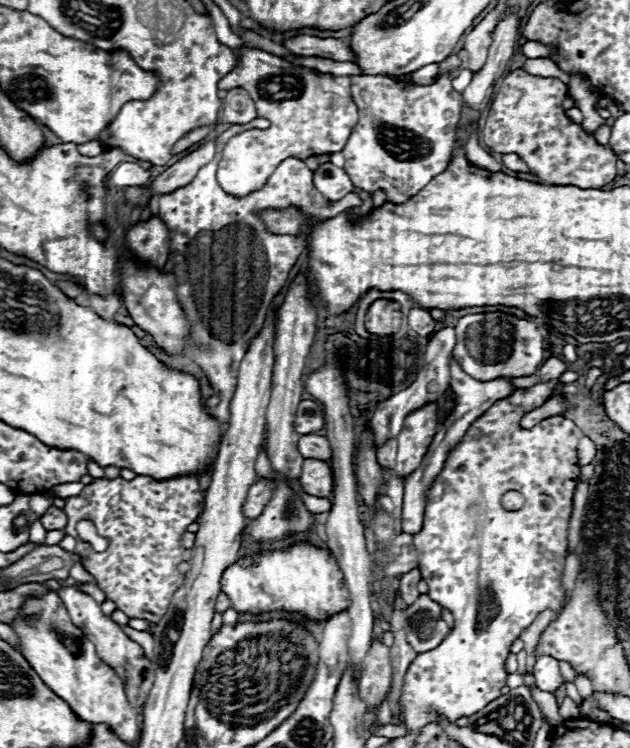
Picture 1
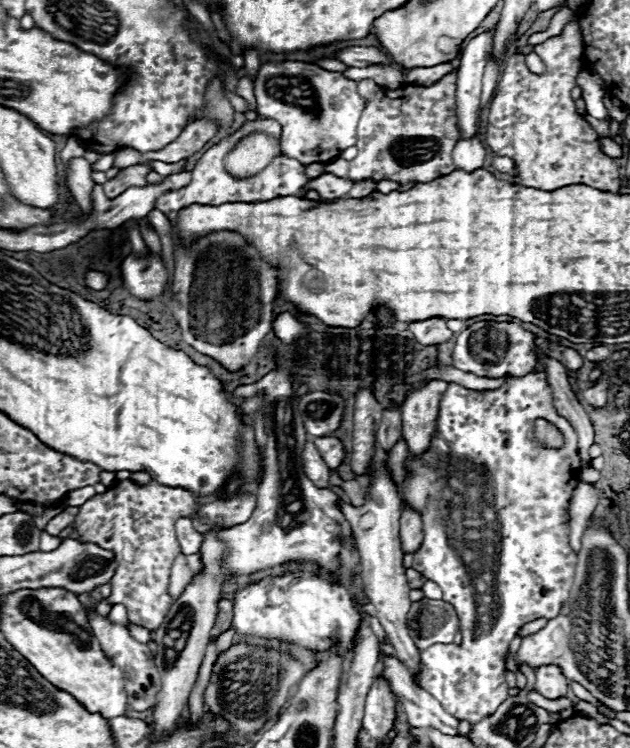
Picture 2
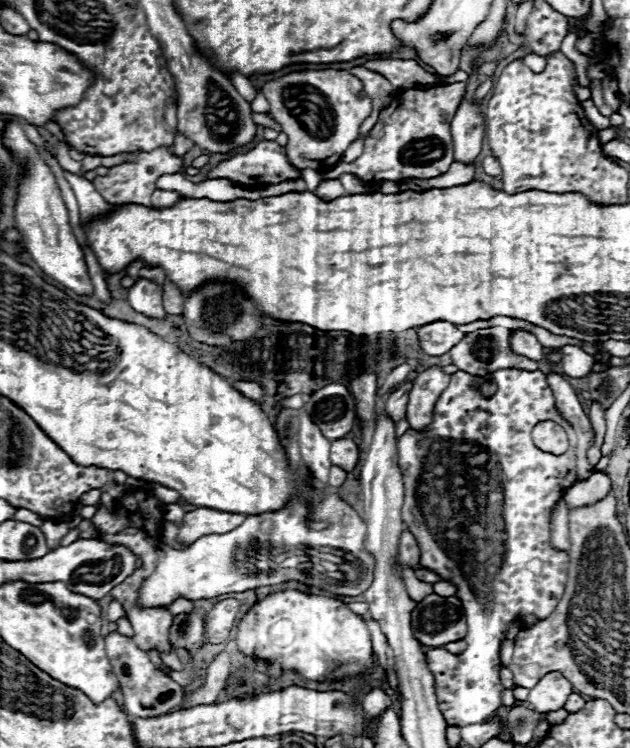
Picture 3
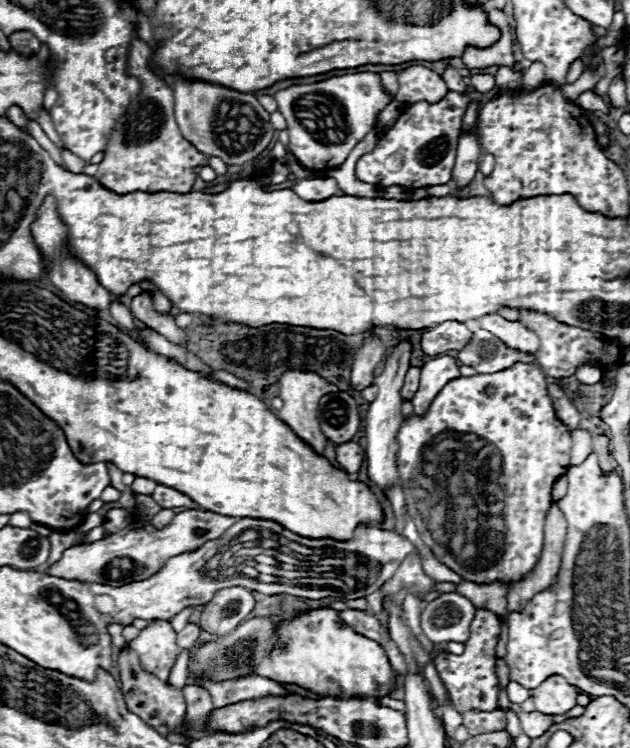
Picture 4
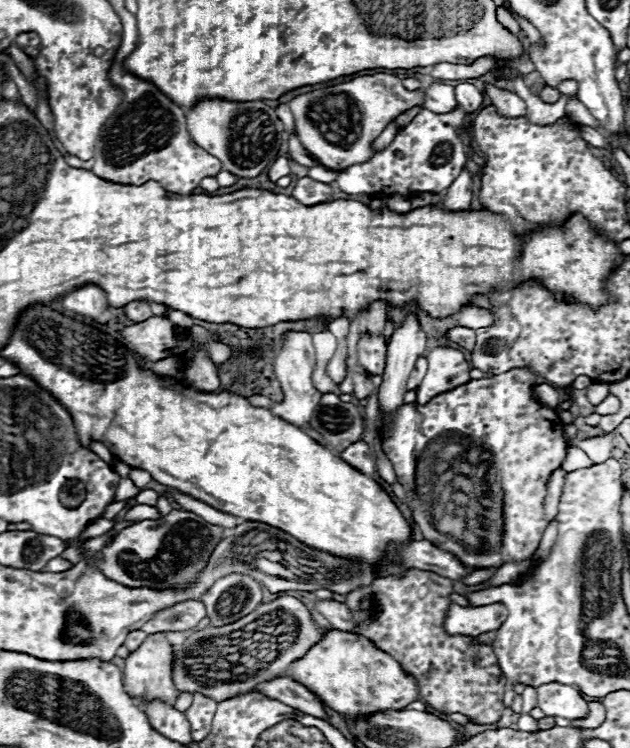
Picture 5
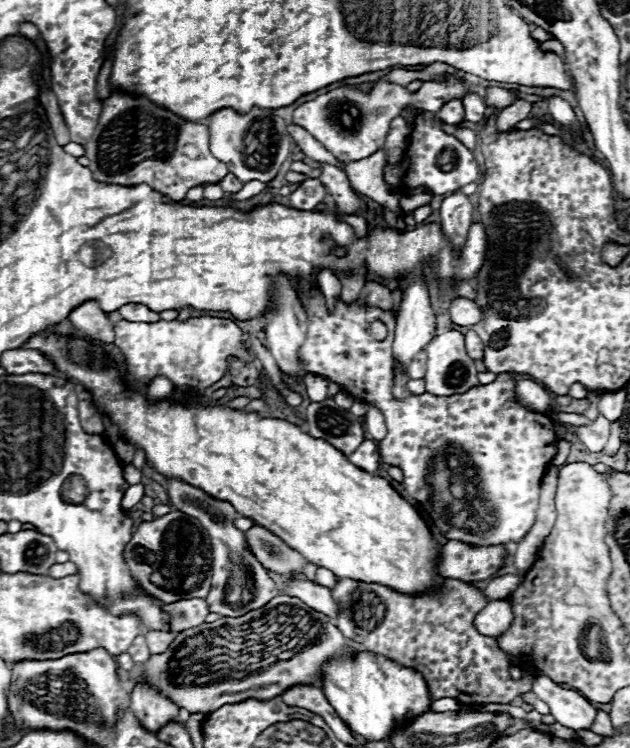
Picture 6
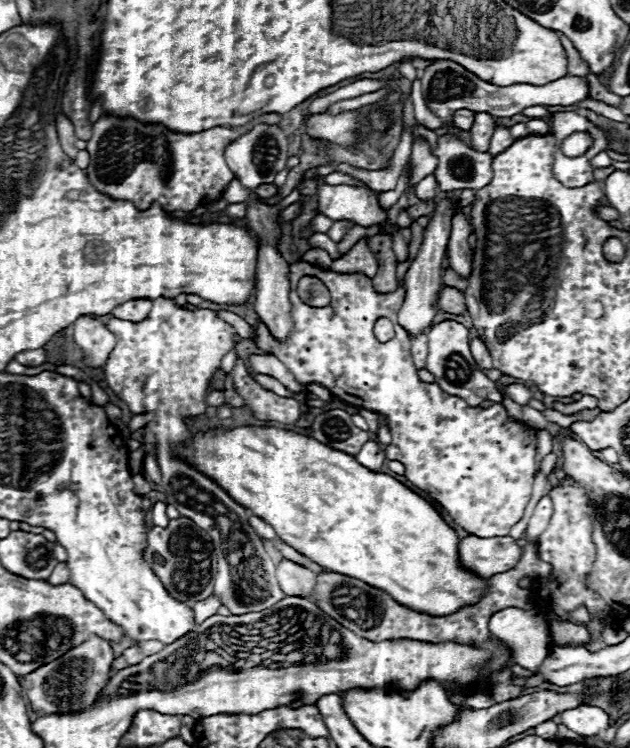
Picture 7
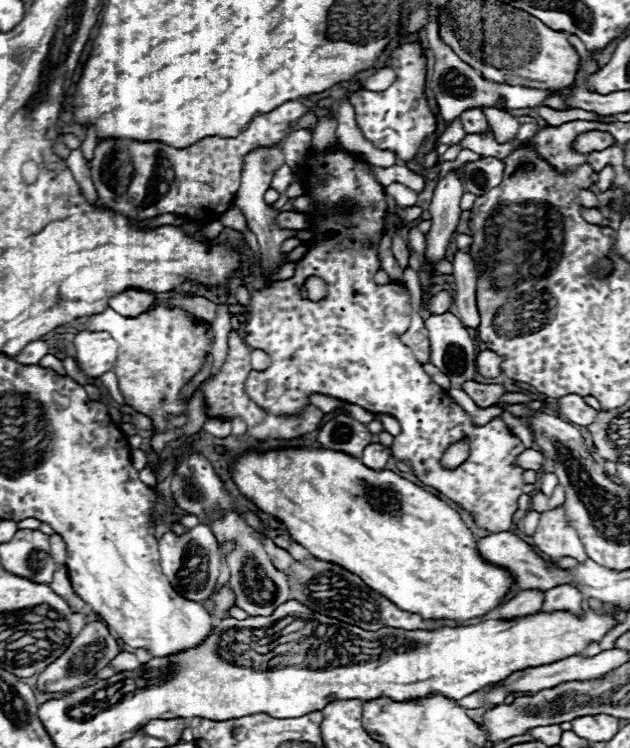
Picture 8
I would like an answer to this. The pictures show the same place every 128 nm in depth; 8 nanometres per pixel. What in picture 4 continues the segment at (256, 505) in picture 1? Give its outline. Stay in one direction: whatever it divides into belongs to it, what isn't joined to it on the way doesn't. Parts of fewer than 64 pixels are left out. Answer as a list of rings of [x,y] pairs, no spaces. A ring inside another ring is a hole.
[[[184,510],[176,514],[170,524],[162,530],[154,528],[150,522],[140,522],[140,524],[130,524],[124,530],[98,540],[90,546],[72,546],[68,548],[60,562],[50,566],[46,574],[66,578],[66,580],[82,580],[82,582],[100,582],[108,586],[124,586],[130,582],[146,580],[152,574],[160,572],[160,568],[166,564],[166,560],[184,554],[184,552],[194,552],[202,544],[216,540],[218,536],[224,534],[232,524],[238,520],[234,516],[224,516],[208,510]]]

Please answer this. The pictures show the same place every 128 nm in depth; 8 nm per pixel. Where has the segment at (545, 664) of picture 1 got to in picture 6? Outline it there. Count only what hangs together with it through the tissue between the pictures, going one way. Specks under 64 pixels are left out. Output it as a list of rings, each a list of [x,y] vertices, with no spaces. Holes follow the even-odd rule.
[[[536,676],[532,692],[550,706],[550,714],[554,716],[554,720],[566,728],[588,730],[596,720],[598,710],[592,706],[590,700],[586,700],[576,690],[558,686],[548,676]]]

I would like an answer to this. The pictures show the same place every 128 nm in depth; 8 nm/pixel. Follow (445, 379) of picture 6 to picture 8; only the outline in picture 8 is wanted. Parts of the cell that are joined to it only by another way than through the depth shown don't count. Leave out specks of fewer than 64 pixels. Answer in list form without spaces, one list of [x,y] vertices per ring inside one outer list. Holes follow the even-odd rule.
[[[448,310],[444,314],[428,316],[426,328],[430,334],[430,348],[432,348],[430,362],[450,378],[452,386],[460,386],[466,380],[476,380],[476,346],[468,330],[462,326],[462,322]]]

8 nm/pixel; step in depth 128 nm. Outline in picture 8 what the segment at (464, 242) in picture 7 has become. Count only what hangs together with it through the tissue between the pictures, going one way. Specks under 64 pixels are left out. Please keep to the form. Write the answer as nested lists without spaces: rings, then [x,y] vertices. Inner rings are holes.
[[[456,252],[454,260],[454,278],[456,278],[456,292],[454,292],[454,306],[458,312],[458,318],[466,328],[478,328],[480,314],[476,306],[476,266],[470,254]]]

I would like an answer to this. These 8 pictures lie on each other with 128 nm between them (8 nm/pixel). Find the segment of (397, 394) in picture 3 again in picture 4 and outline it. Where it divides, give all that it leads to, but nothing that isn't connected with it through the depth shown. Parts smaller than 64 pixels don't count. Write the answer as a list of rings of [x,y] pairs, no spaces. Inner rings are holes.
[[[412,366],[412,368],[408,370],[408,374],[406,374],[404,386],[402,386],[402,390],[400,390],[402,398],[404,398],[404,400],[412,400],[412,396],[414,396],[416,390],[418,390],[418,386],[420,386],[420,368],[418,368],[418,366]]]

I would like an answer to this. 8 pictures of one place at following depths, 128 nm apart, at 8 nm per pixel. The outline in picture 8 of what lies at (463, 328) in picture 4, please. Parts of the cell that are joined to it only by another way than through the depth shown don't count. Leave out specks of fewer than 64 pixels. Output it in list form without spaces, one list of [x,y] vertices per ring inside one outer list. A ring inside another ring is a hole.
[[[480,350],[478,352],[476,366],[478,366],[478,372],[484,378],[496,378],[496,376],[500,376],[500,356],[494,354],[494,352],[490,352],[490,350]]]

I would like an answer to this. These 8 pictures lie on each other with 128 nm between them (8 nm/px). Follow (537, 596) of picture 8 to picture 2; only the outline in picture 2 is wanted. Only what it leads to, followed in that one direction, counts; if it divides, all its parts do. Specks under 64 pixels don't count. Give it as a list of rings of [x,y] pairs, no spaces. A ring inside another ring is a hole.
[[[422,598],[412,602],[408,626],[418,650],[426,650],[432,644],[450,644],[454,634],[460,630],[460,620],[452,604],[444,600]]]

